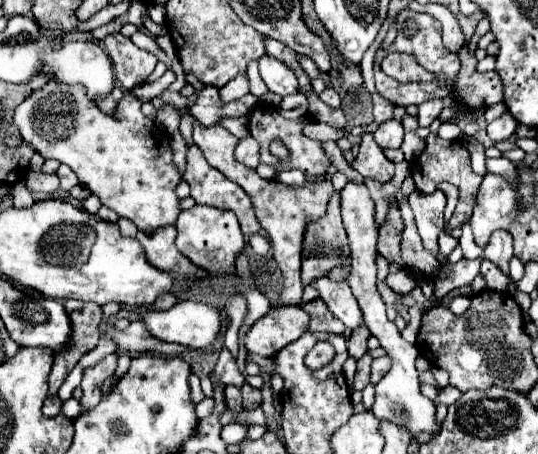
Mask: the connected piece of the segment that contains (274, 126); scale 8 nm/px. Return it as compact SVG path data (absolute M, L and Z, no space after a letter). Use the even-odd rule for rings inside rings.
M256 106L254 112L250 114L250 120L248 120L248 130L250 134L258 140L260 144L260 162L264 164L270 164L276 168L276 172L282 172L282 170L292 170L292 168L298 168L302 170L306 176L320 176L320 174L326 174L328 166L330 166L330 160L326 156L326 152L322 150L322 142L320 140L312 140L308 136L304 136L304 126L308 124L306 118L294 118L294 120L286 120L278 114L278 110L274 106ZM274 138L280 138L286 148L290 150L292 154L292 164L280 164L280 160L276 160L270 152L268 152L268 144L270 140Z

